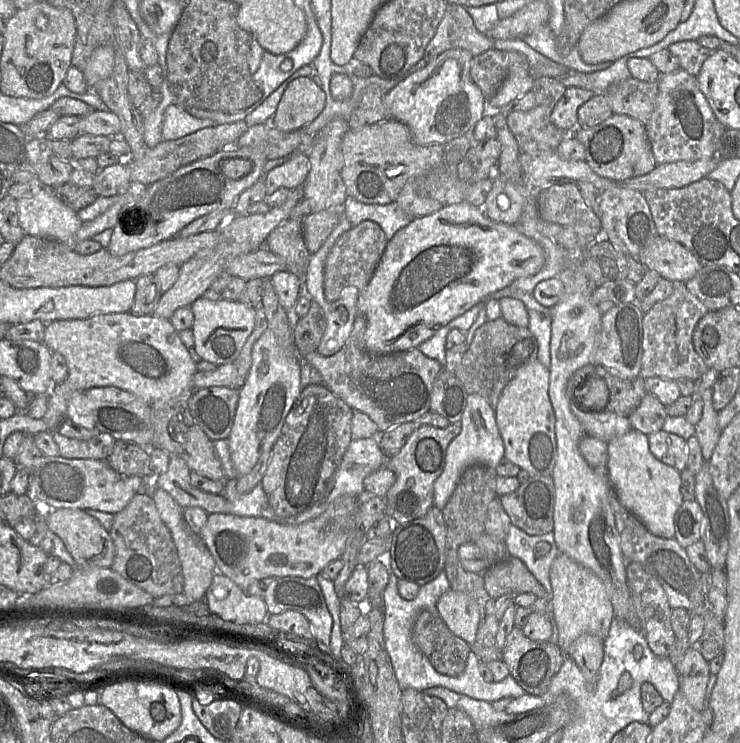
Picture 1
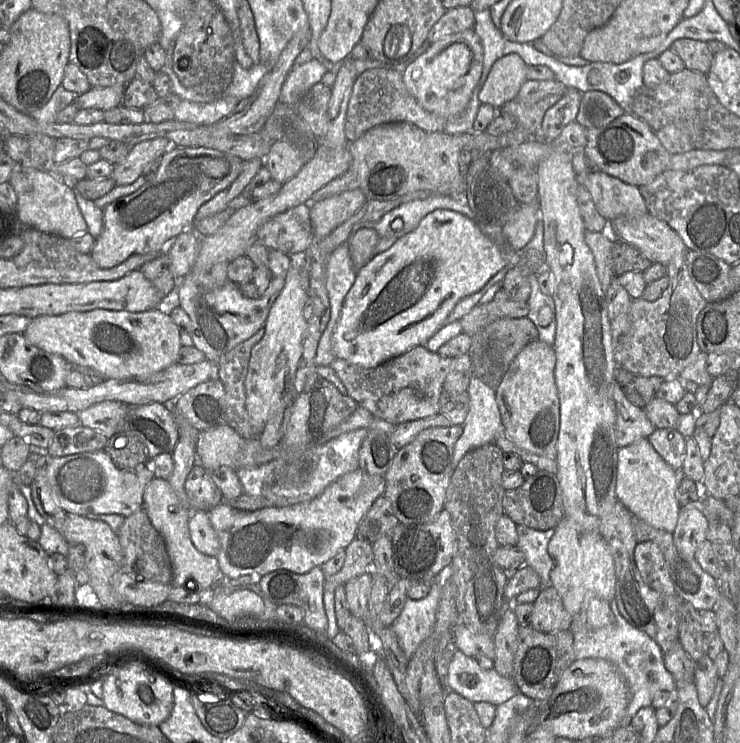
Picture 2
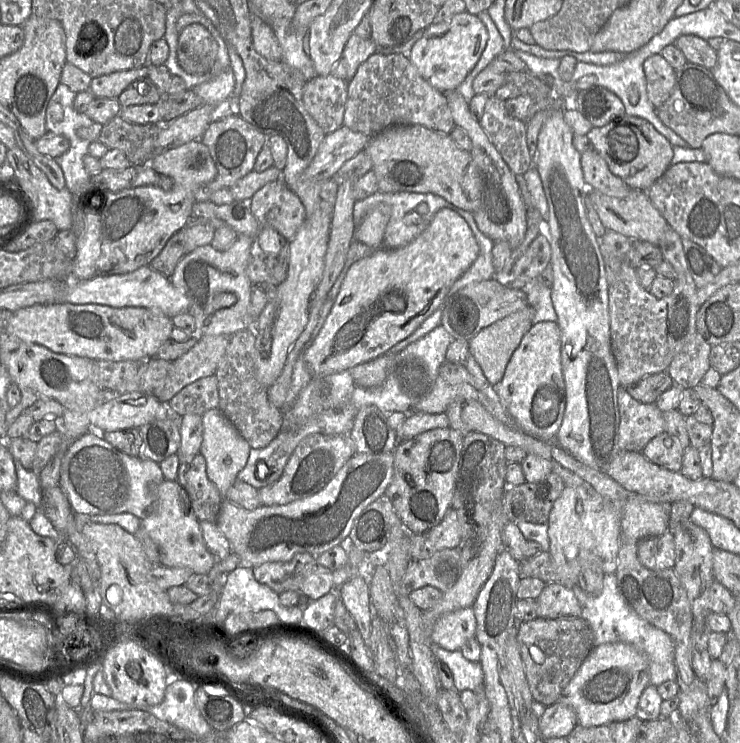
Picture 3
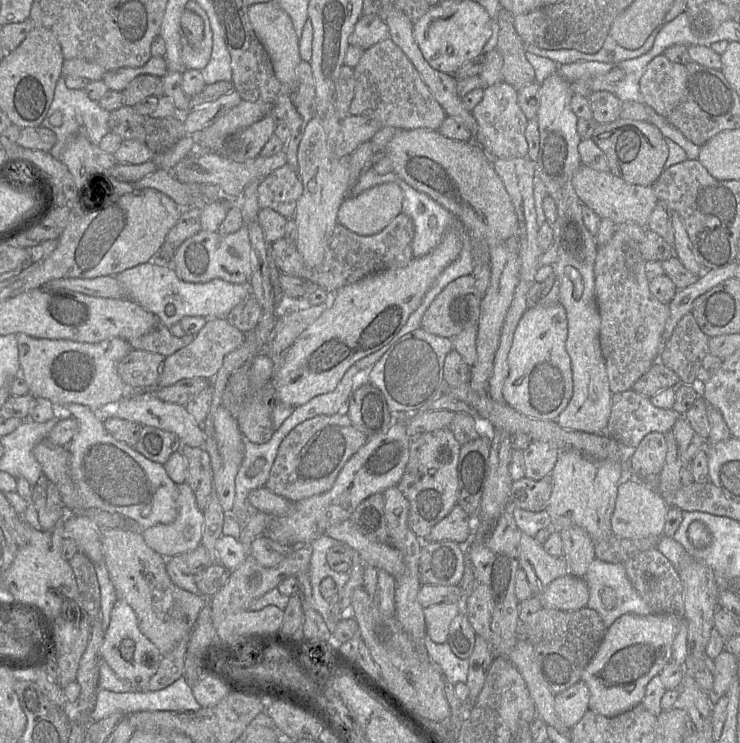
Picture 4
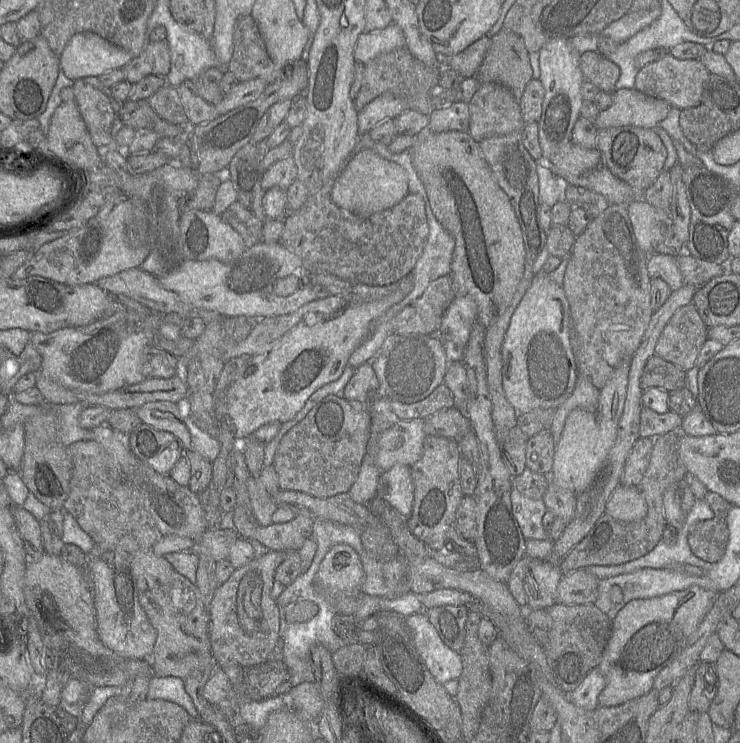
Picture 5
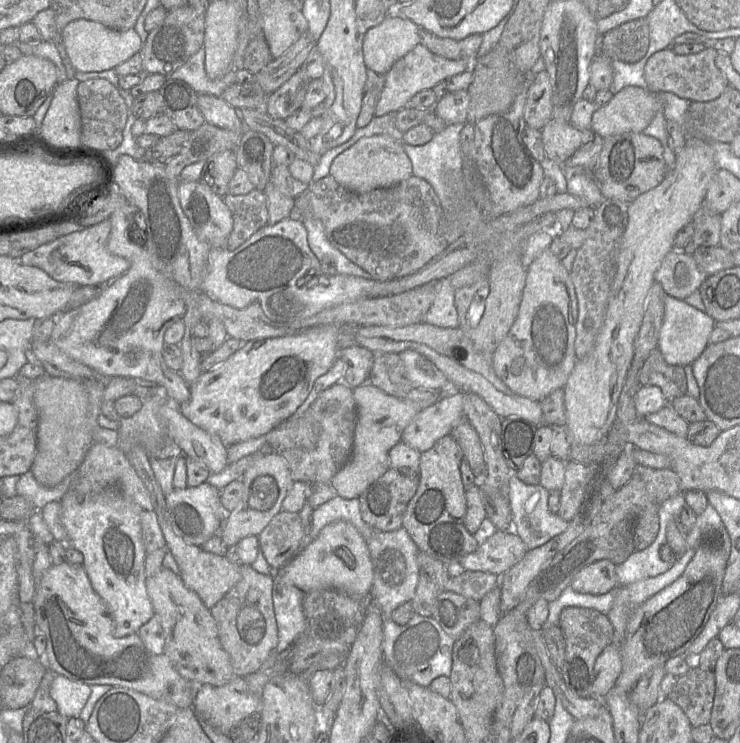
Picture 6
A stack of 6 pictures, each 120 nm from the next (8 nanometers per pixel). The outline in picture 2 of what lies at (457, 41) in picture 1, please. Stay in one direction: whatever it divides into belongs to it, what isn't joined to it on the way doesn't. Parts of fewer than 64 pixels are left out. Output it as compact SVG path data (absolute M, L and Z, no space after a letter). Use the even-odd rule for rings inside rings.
M459 6L445 11L430 29L427 41L430 45L445 36L474 29L474 11L470 6Z

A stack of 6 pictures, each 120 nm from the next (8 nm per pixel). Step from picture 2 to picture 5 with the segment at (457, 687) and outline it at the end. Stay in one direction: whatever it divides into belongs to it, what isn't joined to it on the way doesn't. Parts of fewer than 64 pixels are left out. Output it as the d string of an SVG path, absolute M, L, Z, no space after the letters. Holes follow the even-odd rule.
M421 611L405 618L413 645L435 680L444 684L458 679L462 673L459 653L447 646L425 612Z

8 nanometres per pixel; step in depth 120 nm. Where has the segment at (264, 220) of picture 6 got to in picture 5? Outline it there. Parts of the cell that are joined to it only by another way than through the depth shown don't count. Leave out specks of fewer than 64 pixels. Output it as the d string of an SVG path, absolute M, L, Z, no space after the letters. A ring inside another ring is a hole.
M239 202L232 203L221 216L241 236L246 248L261 240L263 222Z

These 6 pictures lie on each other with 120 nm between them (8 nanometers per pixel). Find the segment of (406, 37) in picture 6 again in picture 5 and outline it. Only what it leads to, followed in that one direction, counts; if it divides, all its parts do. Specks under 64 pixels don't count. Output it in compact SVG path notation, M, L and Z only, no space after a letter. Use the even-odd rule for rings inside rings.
M391 23L384 29L361 33L354 49L354 58L356 62L366 65L381 54L401 48L405 48L404 34L398 25Z

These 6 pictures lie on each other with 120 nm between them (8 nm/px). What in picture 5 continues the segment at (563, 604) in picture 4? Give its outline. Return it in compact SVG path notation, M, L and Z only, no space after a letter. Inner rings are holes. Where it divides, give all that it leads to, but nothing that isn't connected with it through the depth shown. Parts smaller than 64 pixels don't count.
M586 568L564 573L557 587L557 602L565 605L594 603L598 581Z

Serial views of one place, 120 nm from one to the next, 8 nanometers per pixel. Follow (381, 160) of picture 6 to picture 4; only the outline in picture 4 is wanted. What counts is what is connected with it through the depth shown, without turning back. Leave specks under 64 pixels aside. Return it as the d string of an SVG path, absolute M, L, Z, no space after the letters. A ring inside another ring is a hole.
M393 182L376 185L358 195L347 195L338 211L338 223L350 231L371 236L382 231L402 210L403 193Z

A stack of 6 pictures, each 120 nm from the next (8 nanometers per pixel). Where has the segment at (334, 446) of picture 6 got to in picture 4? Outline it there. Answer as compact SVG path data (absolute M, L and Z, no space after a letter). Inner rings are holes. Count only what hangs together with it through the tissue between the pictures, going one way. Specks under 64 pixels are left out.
M346 412L318 415L298 424L281 442L266 487L291 502L331 489L346 462L367 442Z

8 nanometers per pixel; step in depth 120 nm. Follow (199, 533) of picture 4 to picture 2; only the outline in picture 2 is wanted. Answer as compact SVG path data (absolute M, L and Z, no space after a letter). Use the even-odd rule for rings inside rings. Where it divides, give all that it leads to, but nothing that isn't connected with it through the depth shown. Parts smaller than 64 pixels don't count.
M154 478L145 487L143 493L143 508L151 524L162 536L172 566L171 586L185 586L186 581L194 580L200 587L199 603L204 602L212 587L220 576L220 568L216 557L200 552L193 544L189 533L189 519L192 512L180 501L167 480Z

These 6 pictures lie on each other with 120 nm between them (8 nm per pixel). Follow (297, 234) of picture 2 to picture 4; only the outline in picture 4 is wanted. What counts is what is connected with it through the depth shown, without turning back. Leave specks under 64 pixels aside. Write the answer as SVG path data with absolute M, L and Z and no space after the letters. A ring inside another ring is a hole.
M286 163L262 180L257 192L260 209L270 208L288 220L294 217L303 187L298 172Z

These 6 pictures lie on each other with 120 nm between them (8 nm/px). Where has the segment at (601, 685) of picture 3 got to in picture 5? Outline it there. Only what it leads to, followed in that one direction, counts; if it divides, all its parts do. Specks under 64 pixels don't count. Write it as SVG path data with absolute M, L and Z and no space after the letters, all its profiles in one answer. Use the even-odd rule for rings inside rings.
M691 586L626 604L611 622L611 633L597 666L606 680L606 686L598 696L599 706L617 706L647 694L655 676L687 646L716 596L717 592Z

